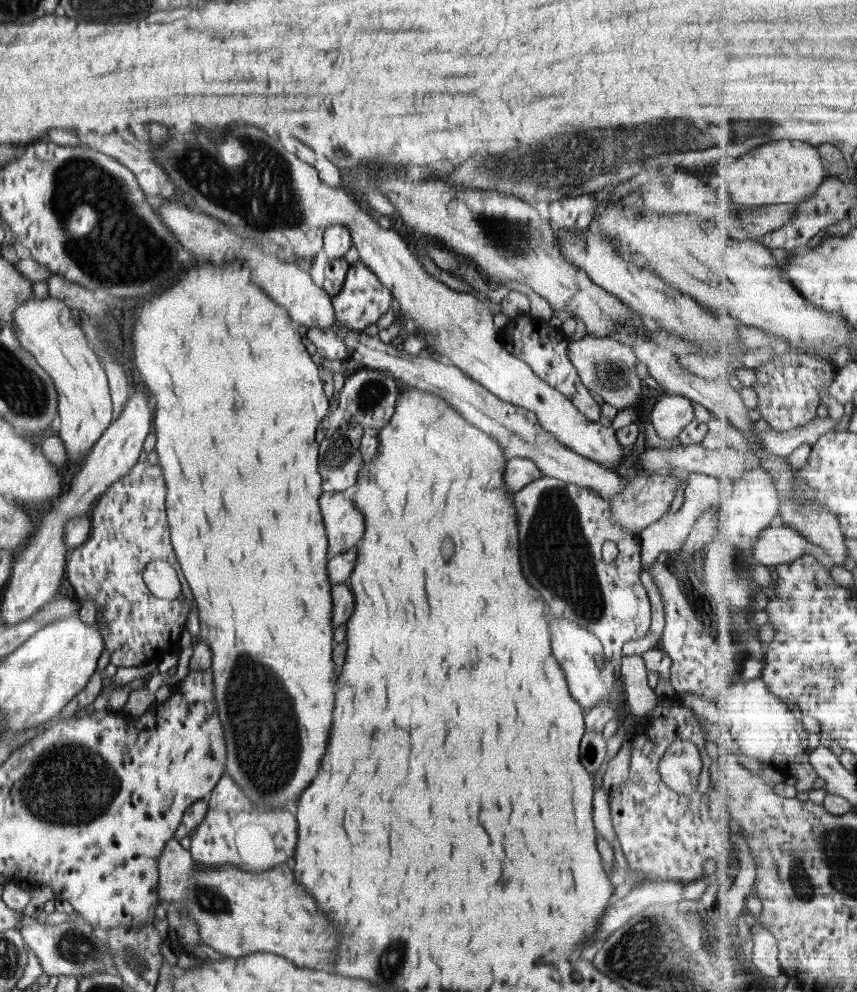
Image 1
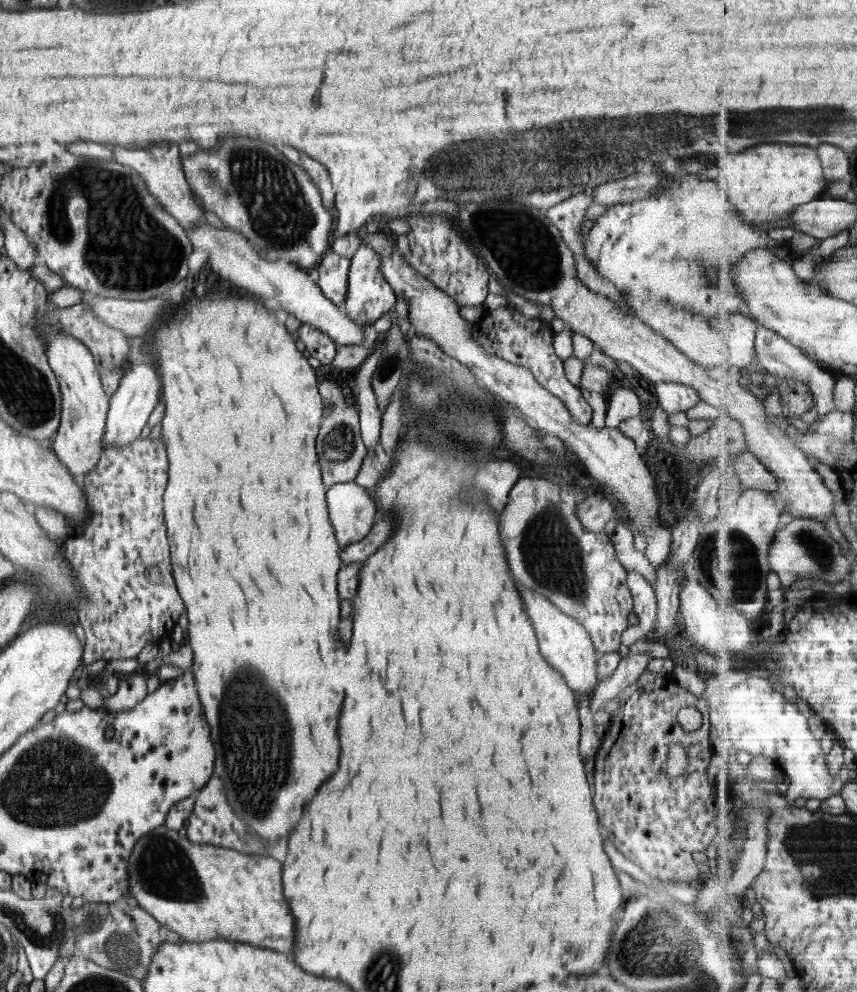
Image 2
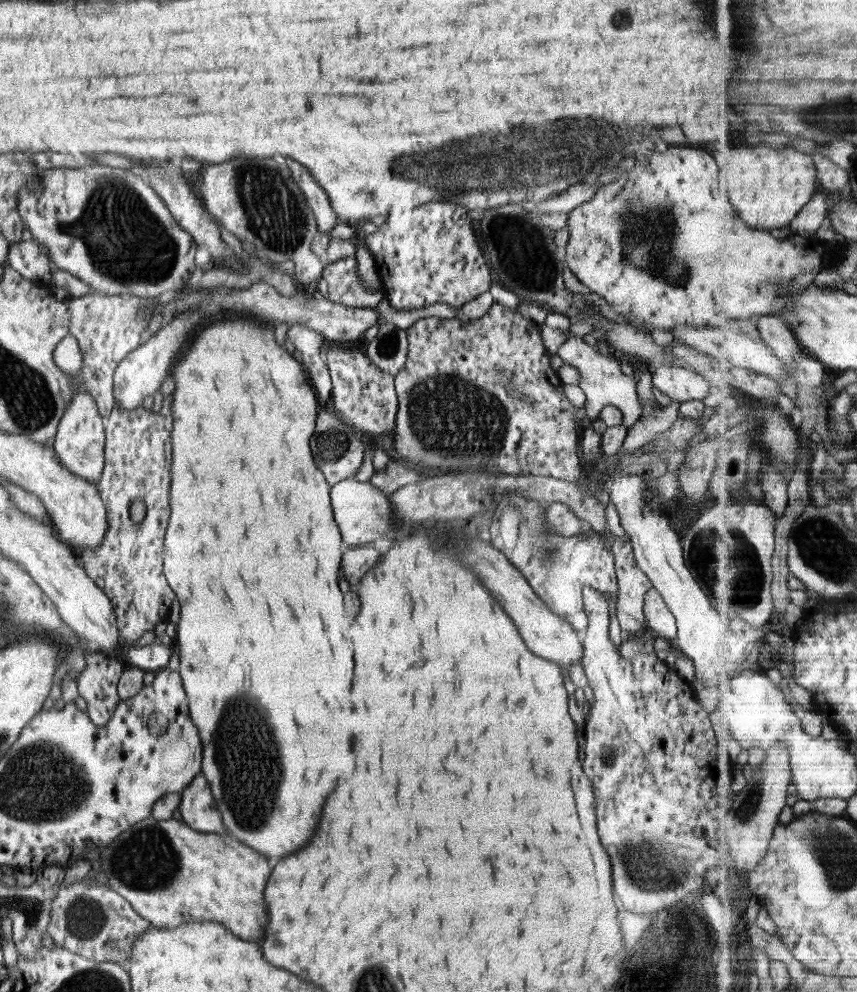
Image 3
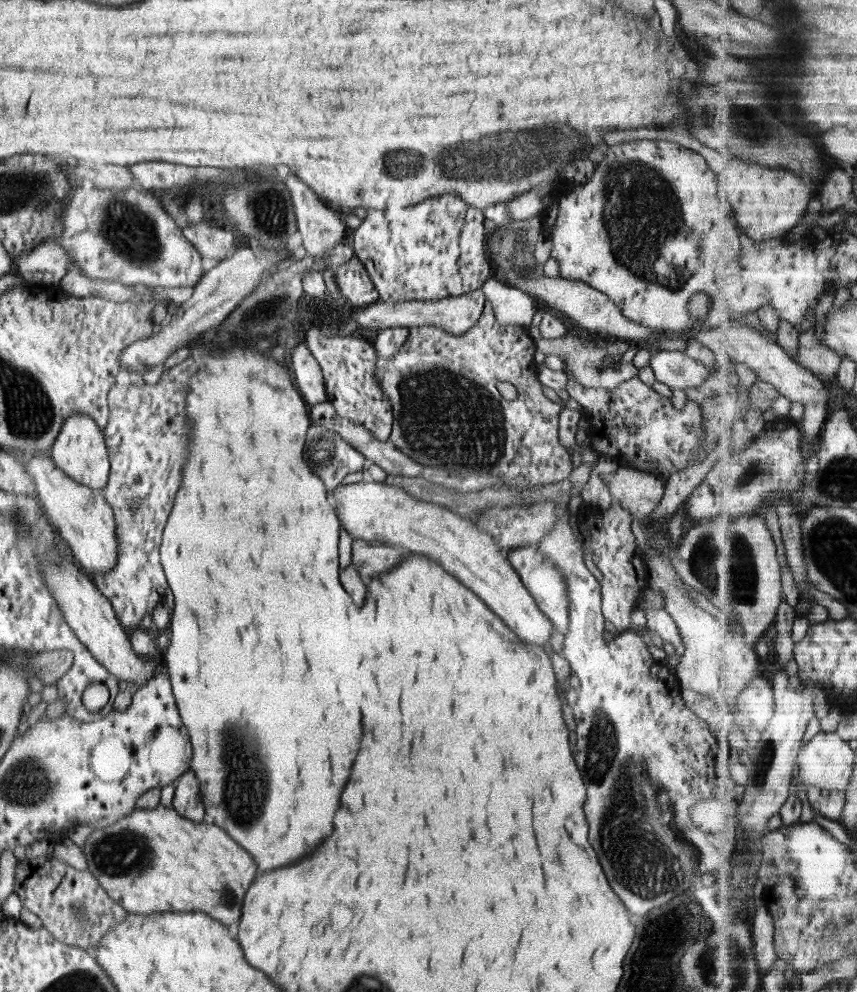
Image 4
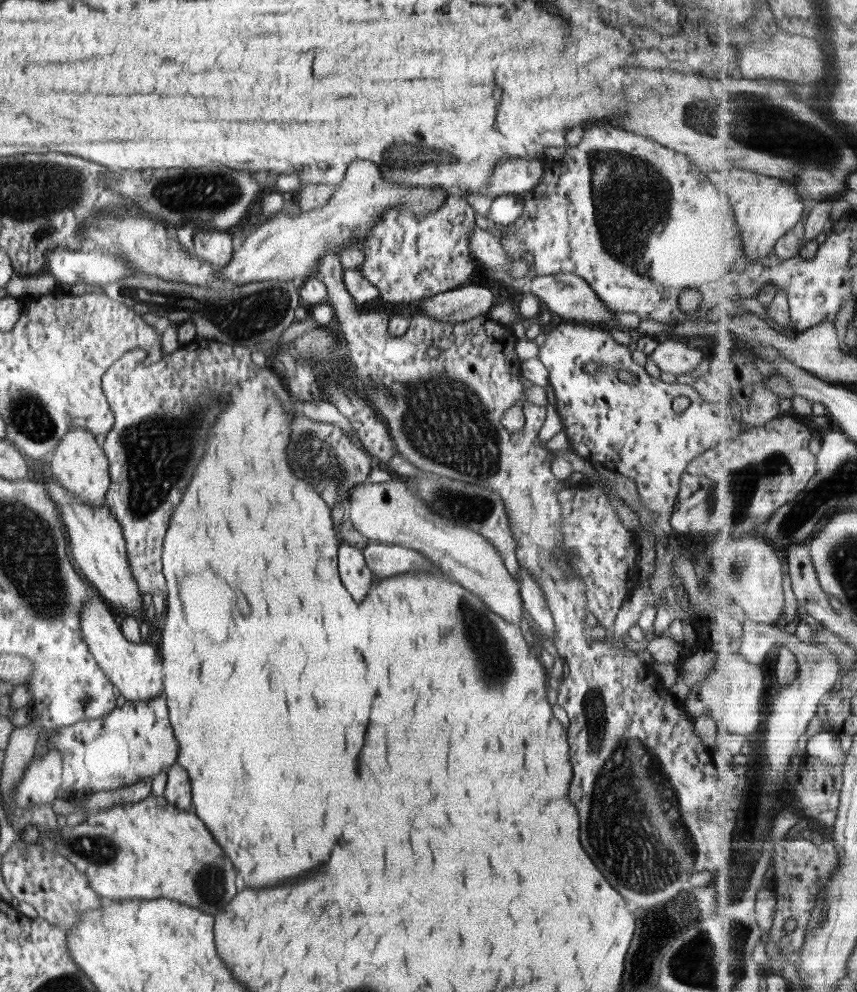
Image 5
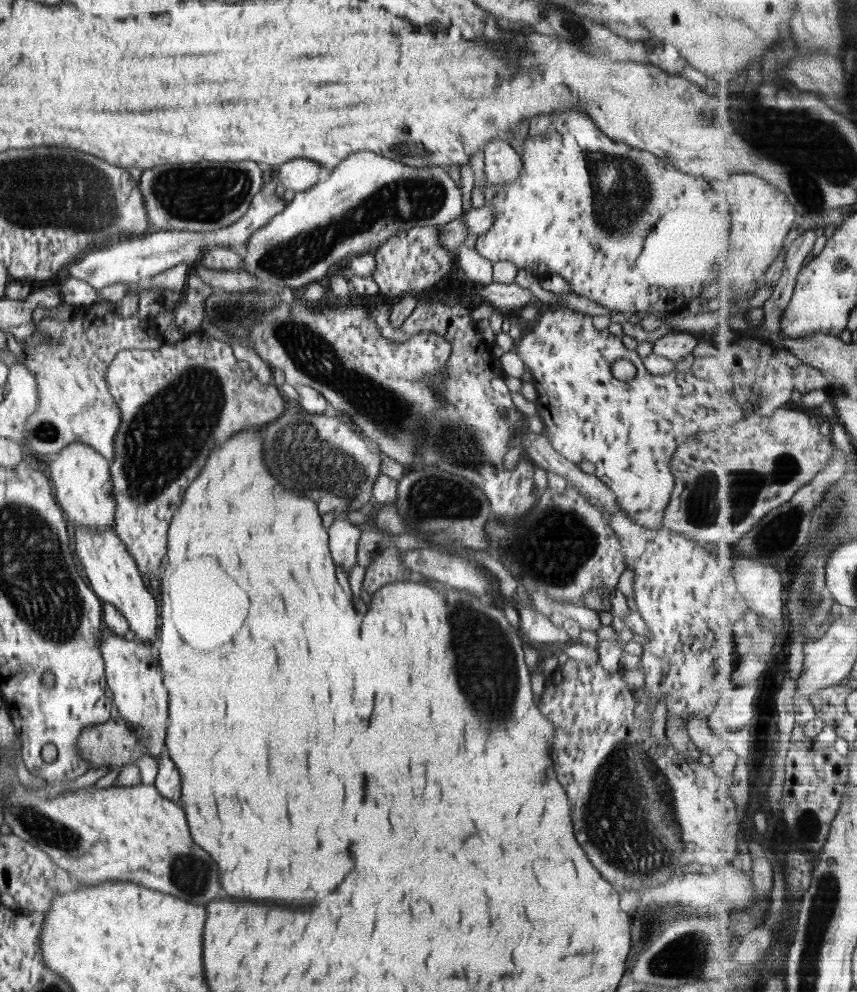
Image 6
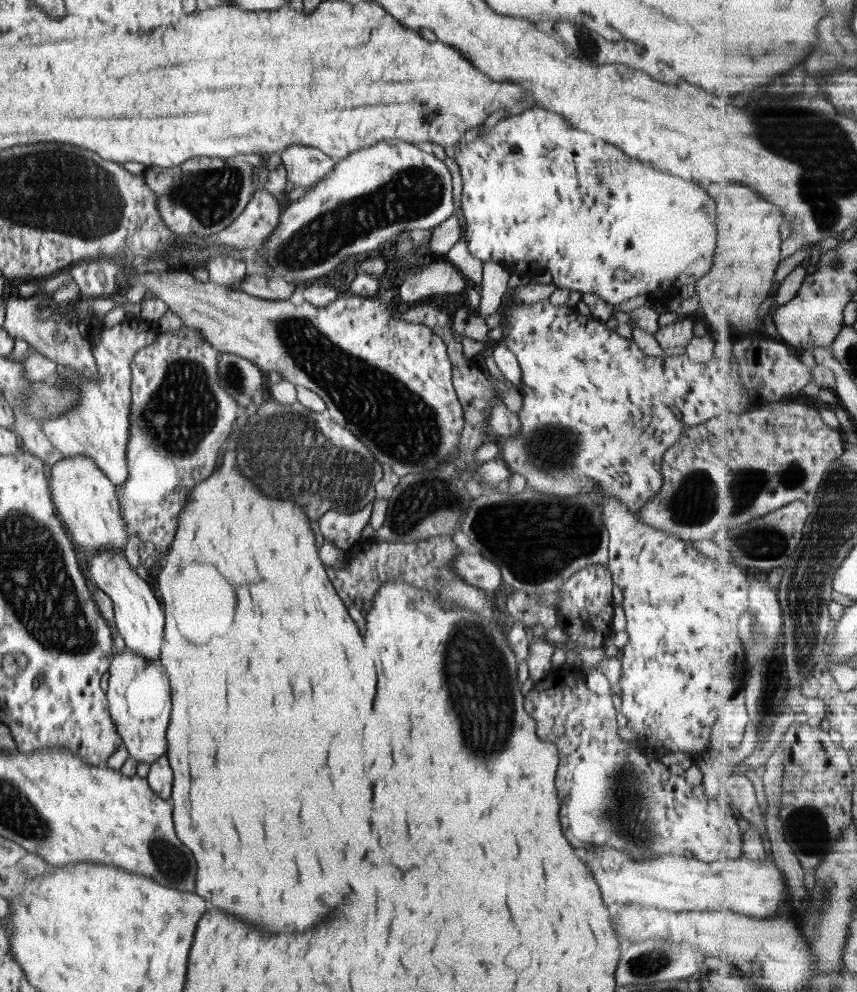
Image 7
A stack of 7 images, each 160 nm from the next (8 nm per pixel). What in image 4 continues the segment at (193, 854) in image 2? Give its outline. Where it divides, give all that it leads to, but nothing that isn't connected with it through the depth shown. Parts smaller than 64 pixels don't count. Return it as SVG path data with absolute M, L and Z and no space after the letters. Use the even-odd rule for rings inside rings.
M159 804L151 810L136 808L112 826L94 827L82 851L87 858L88 870L128 913L200 911L229 927L240 920L242 902L258 870L251 854L234 842L219 826L188 820L174 809Z

